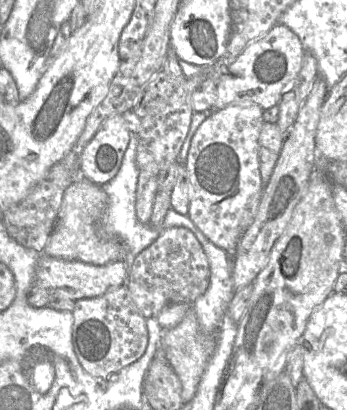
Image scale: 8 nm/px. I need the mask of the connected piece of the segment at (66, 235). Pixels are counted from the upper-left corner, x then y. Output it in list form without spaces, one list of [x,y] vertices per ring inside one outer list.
[[[87,178],[71,184],[63,194],[54,230],[42,254],[94,265],[105,265],[125,260],[128,253],[123,242],[104,231],[102,227],[102,219],[108,208],[108,203],[108,196],[102,187]]]

